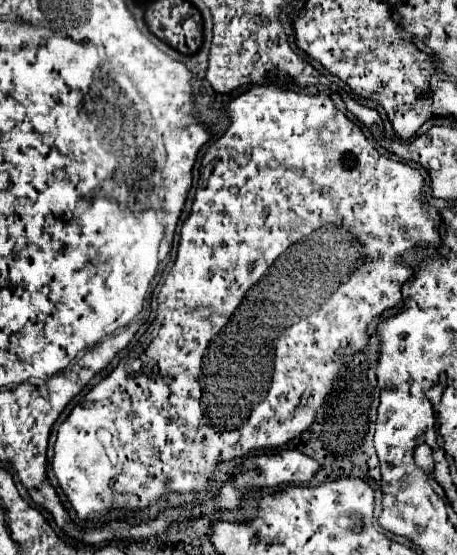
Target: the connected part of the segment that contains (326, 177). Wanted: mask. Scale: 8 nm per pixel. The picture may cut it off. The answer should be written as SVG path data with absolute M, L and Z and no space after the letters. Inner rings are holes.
M253 86L229 104L227 114L229 128L213 142L213 146L207 148L203 156L193 208L181 228L177 260L161 288L163 296L159 292L159 300L163 300L167 308L159 334L133 362L119 364L107 378L103 378L103 382L93 386L59 426L51 468L59 480L61 490L69 498L71 508L83 522L91 520L93 516L111 512L111 504L112 509L129 512L129 498L136 500L134 509L149 510L153 502L169 492L205 492L215 482L215 468L221 462L243 458L251 450L281 448L283 444L307 432L315 422L317 410L329 396L333 380L339 376L339 368L343 368L345 362L355 354L367 350L369 322L389 308L403 306L401 286L413 276L413 270L403 262L403 254L411 252L413 244L429 248L437 248L437 244L441 244L437 232L441 214L423 202L421 192L425 180L419 170L405 162L395 162L381 156L367 142L361 128L353 124L331 102L331 98L307 96L275 86Z

